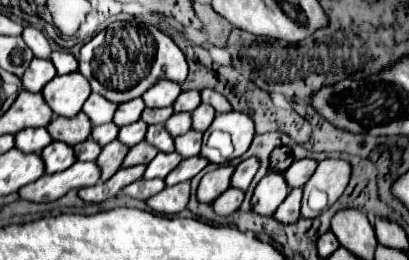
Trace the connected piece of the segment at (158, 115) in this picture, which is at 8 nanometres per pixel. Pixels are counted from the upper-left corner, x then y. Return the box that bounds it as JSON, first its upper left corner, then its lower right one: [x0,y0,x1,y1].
[141,107,173,125]

